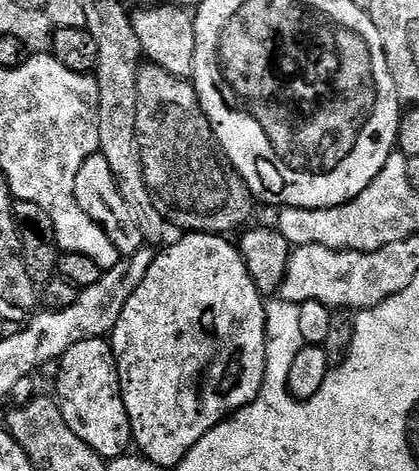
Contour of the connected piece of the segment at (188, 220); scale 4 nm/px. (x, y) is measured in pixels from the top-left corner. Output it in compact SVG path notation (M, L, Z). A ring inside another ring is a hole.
M151 64L141 65L138 72L136 143L142 160L142 172L146 176L146 188L152 197L154 208L158 208L158 212L162 212L164 219L171 225L173 222L174 225L181 226L181 231L184 232L228 236L231 235L231 230L236 230L239 226L247 227L252 222L254 197L220 147L189 79L170 76L170 72L166 72L164 68Z

